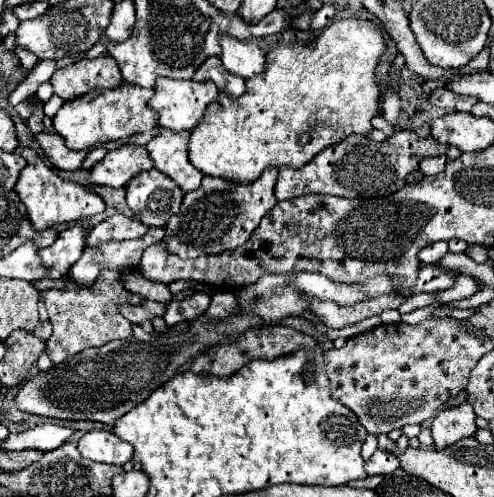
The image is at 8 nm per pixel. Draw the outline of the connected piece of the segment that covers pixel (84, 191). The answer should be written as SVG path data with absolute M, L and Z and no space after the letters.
M21 148L21 154L27 160L27 166L21 170L15 190L21 198L21 202L25 204L29 220L35 230L45 230L45 228L51 228L61 222L83 220L87 216L93 216L93 214L99 214L105 210L105 202L99 194L95 194L93 190L89 190L87 186L83 186L79 182L63 180L61 176L57 176L55 170L49 168L33 148Z

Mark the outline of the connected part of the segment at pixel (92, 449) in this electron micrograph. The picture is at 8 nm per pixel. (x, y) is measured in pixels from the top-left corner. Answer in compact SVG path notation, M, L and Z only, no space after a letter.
M91 430L81 436L77 446L79 452L93 462L123 466L133 458L133 446L129 446L129 442L123 442L109 430Z

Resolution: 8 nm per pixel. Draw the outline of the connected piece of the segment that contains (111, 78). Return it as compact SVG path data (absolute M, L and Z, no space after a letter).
M109 54L93 60L79 60L65 68L57 68L49 80L55 94L63 100L73 100L83 96L93 88L117 88L123 82L117 60Z

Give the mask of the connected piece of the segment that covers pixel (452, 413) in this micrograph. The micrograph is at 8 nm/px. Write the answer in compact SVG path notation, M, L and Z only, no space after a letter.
M469 402L441 410L431 424L431 432L433 432L433 440L435 440L437 450L455 444L461 438L473 436L475 430L477 430L475 412L469 406Z

